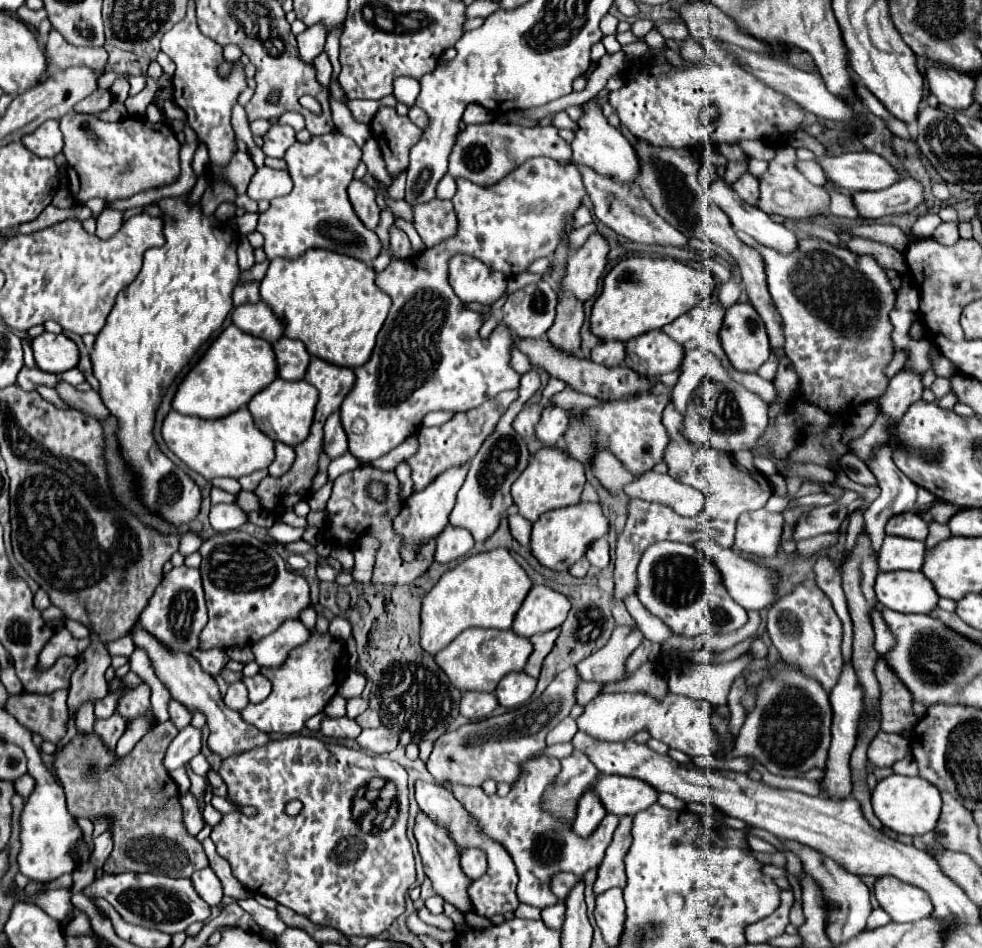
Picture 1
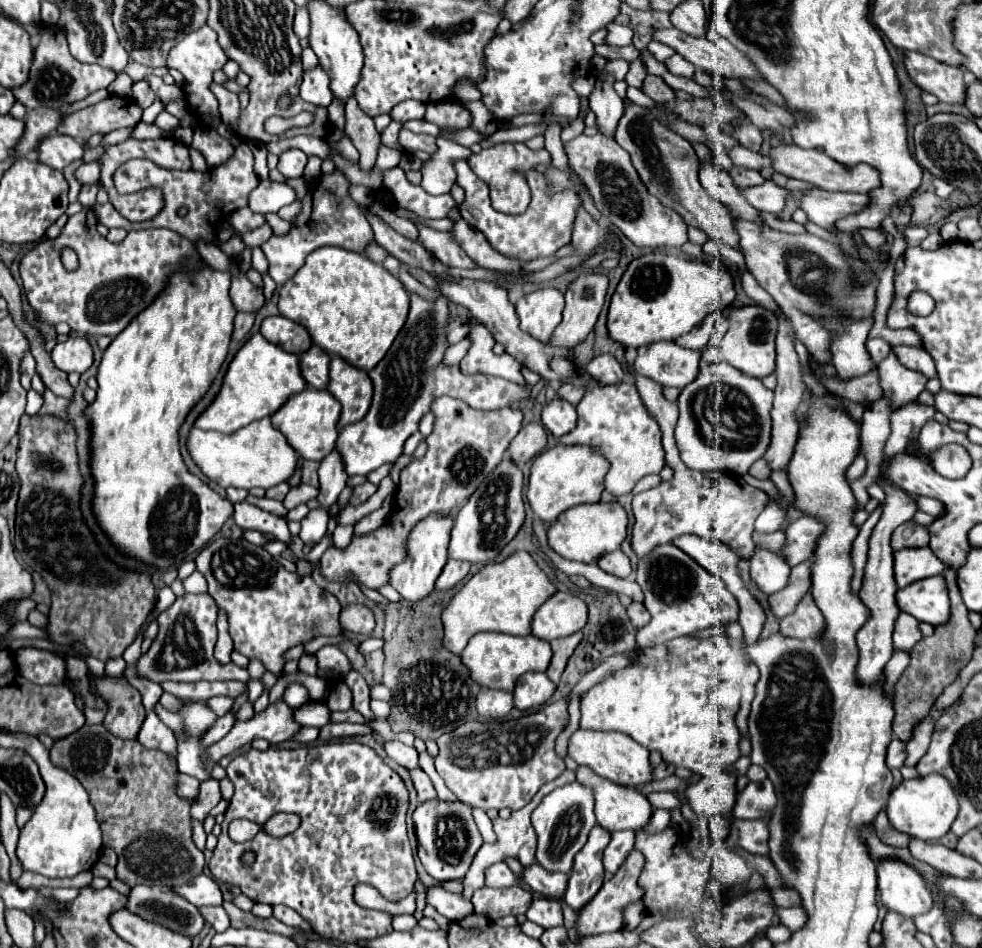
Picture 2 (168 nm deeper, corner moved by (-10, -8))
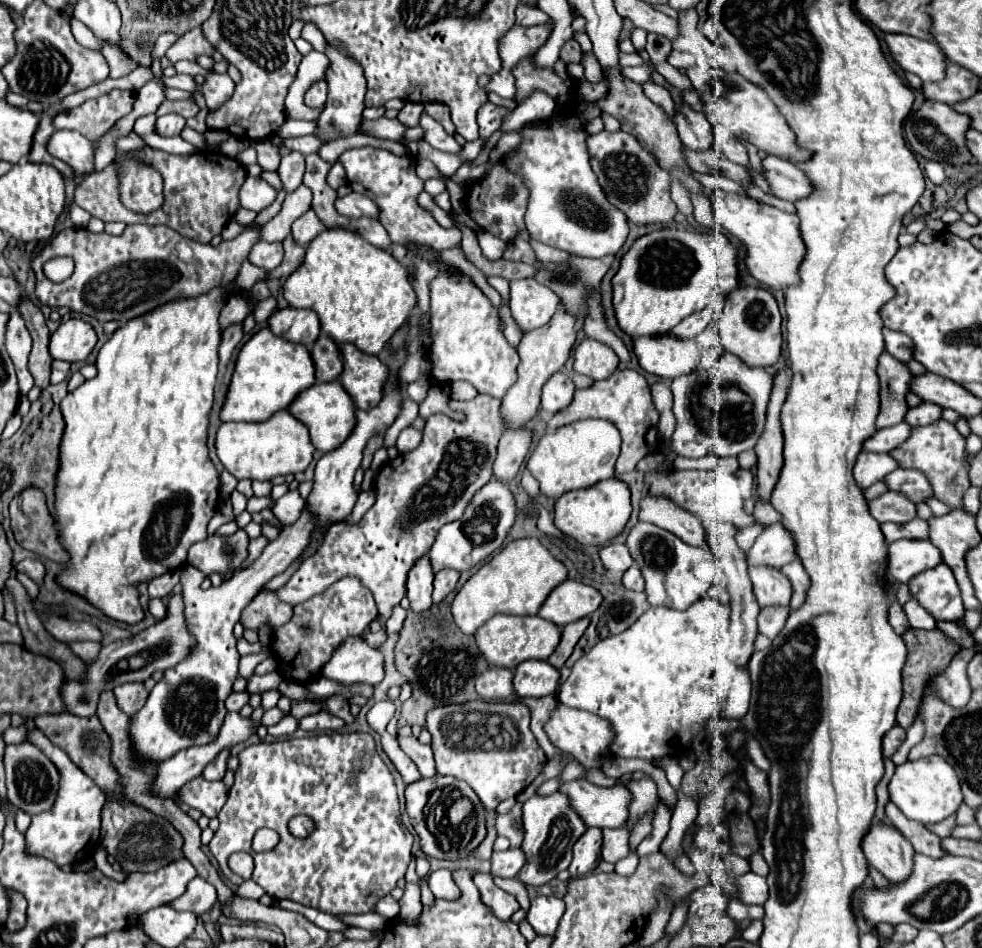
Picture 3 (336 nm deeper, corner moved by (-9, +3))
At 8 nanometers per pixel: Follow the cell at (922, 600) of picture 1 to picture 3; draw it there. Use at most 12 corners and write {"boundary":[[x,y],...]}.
{"boundary":[[947,564],[911,580],[911,596],[935,618],[957,622],[965,608]]}

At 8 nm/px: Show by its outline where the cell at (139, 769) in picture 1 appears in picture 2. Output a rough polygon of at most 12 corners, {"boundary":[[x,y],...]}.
{"boundary":[[102,723],[54,741],[84,785],[116,877],[204,871],[166,753]]}

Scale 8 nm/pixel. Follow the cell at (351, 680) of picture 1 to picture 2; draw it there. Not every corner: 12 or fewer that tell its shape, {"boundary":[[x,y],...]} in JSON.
{"boundary":[[383,685],[370,689],[371,699],[390,702],[394,694]]}

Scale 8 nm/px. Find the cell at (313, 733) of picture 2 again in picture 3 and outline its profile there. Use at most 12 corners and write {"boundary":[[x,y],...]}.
{"boundary":[[287,714],[267,733],[275,738],[291,736],[299,730],[299,720]]}

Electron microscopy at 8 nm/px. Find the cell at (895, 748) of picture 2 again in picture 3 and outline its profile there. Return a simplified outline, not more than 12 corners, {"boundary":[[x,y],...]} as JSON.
{"boundary":[[893,726],[883,738],[883,756],[891,758],[905,730]]}

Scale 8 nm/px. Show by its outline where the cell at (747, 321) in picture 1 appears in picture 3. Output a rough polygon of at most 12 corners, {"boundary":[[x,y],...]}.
{"boundary":[[733,290],[717,332],[747,366],[781,356],[781,314],[769,290]]}

